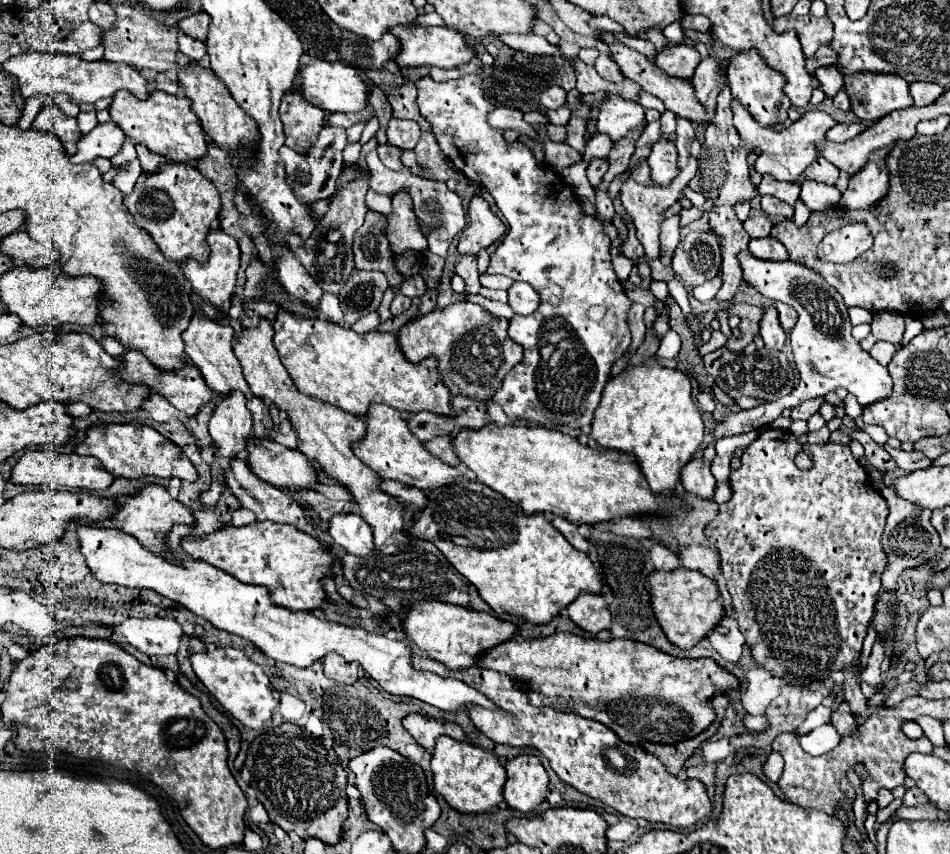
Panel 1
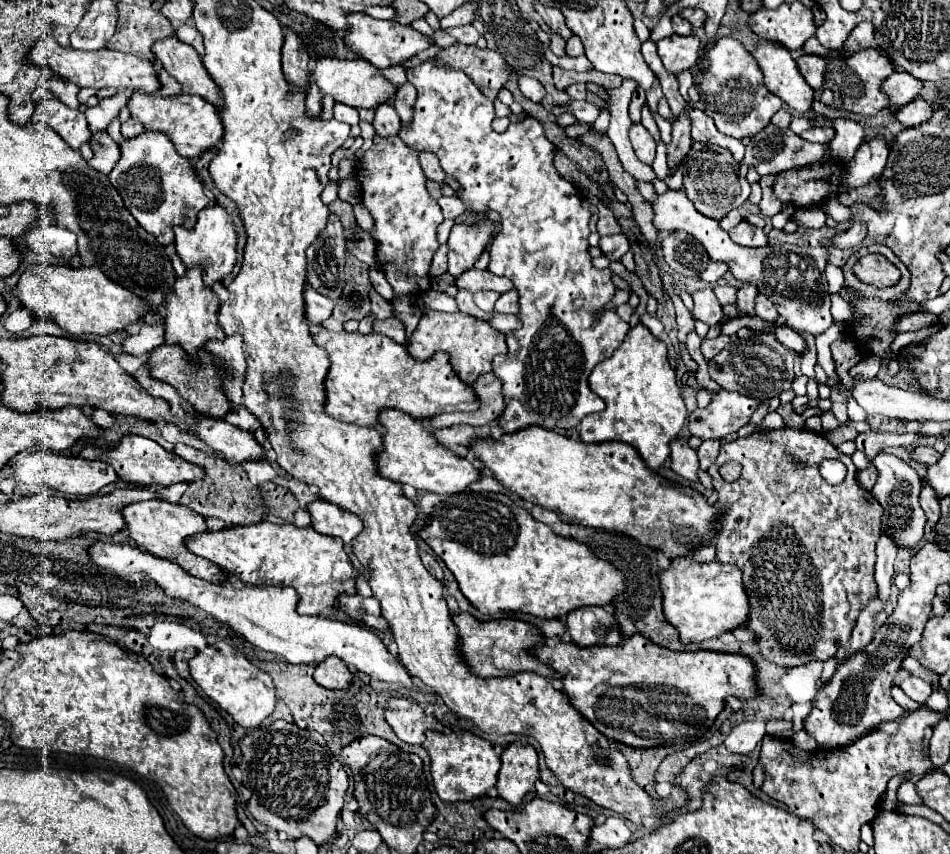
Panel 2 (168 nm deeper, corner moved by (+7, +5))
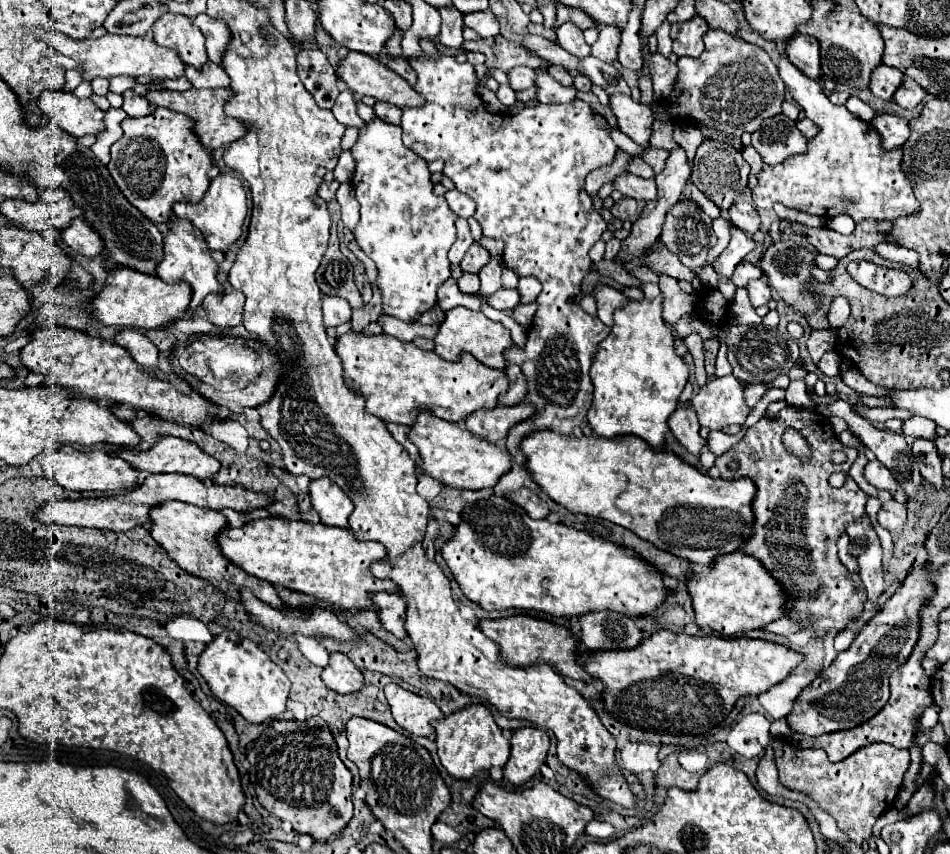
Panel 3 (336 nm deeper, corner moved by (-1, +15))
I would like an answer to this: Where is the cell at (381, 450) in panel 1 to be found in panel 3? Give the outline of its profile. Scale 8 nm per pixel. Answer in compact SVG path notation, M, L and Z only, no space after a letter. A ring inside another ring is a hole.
M427 410L419 412L417 422L411 426L407 438L419 448L419 454L423 458L421 470L437 478L445 486L453 486L459 490L493 488L499 478L511 470L511 454L505 448L501 450L499 446L473 436L467 428L441 420Z

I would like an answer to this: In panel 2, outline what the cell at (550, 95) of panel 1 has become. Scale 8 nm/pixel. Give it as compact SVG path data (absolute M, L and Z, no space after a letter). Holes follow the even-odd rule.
M519 76L519 90L533 102L541 102L545 98L545 88L541 86L541 82L529 76Z

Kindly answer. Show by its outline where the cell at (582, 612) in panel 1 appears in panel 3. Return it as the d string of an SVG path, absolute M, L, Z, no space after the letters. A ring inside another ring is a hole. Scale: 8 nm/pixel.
M591 612L579 618L581 622L581 642L589 652L597 650L633 650L643 640L643 632L635 626L633 618L619 612Z

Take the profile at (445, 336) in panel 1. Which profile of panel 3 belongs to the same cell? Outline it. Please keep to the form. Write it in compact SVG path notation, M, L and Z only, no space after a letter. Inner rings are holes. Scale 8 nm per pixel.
M461 306L447 312L445 322L439 326L439 334L435 338L435 352L441 358L459 360L461 352L469 352L481 364L485 364L489 368L497 368L497 370L503 370L507 366L507 360L505 360L503 352L511 346L513 346L513 342L511 342L509 330L503 324L489 320L483 312L473 312L473 310L461 308Z

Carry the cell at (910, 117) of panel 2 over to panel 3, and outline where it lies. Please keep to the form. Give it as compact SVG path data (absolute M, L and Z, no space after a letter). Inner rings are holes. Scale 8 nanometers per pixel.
M905 78L905 84L901 84L901 88L897 88L897 94L893 94L893 100L907 110L913 110L923 98L925 98L925 90L917 86L915 80L909 78Z

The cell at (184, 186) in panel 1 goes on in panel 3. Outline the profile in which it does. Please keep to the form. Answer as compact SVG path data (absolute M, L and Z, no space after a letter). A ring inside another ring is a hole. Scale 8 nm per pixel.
M155 108L149 116L143 118L125 118L121 122L123 136L111 146L111 162L107 164L107 170L111 178L115 180L117 188L123 192L123 196L151 222L167 222L173 214L173 204L179 200L201 200L205 190L209 188L209 170L213 166L211 154L199 138L195 136L195 124L185 114Z

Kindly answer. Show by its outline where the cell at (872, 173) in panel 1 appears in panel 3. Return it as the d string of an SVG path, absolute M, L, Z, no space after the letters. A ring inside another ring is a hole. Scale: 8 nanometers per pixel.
M875 114L871 124L881 134L885 148L903 146L903 142L909 138L909 124L907 124L907 120L895 116L895 114Z

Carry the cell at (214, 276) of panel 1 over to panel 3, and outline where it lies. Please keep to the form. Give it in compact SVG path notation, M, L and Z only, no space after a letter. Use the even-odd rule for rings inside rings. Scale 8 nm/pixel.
M217 174L199 202L177 202L173 204L173 212L175 216L195 224L203 232L203 238L211 250L225 252L241 236L241 226L247 214L247 198L245 198L243 182L231 174Z

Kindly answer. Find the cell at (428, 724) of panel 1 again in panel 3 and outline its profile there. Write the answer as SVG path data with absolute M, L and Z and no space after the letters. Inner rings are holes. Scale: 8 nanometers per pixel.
M397 684L385 686L385 698L395 722L413 736L431 736L435 732L433 722L443 718L441 710L431 698L421 698L399 688Z

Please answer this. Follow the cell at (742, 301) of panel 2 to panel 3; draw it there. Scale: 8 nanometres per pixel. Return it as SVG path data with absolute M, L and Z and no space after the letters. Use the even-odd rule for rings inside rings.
M741 262L741 264L737 264L735 272L731 274L731 282L733 282L735 286L745 286L749 280L759 278L759 276L763 276L763 272L761 272L761 268L759 268L757 264Z

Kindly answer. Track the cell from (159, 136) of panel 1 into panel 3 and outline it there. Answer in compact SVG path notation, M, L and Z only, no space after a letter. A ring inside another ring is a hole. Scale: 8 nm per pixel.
M189 88L185 92L171 92L171 90L151 90L147 94L147 100L153 108L157 106L163 106L163 108L169 108L169 110L175 110L175 112L181 112L189 118L195 120L195 132L201 140L201 144L209 150L215 150L215 148L223 148L235 140L239 140L241 136L245 136L245 124L241 124L239 120L233 120L229 116L225 116L223 112L223 106L225 106L225 100L229 100L229 96L233 96L233 90L231 88L203 88L203 90L197 90L197 88Z

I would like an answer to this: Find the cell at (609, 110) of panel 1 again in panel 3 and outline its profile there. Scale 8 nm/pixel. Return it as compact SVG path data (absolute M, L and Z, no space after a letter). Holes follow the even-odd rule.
M537 70L537 80L535 80L535 88L537 88L537 100L543 104L561 104L561 102L571 102L577 94L577 90L573 86L565 88L561 86L555 78L551 78L545 70Z

